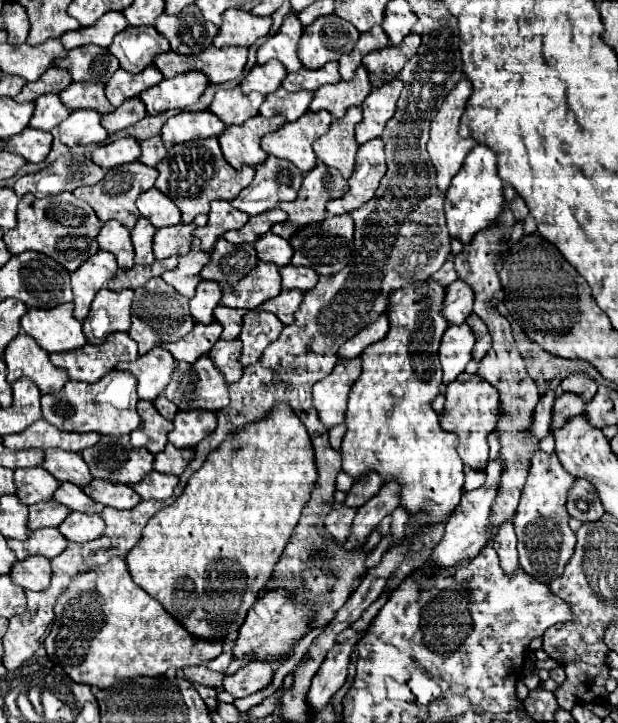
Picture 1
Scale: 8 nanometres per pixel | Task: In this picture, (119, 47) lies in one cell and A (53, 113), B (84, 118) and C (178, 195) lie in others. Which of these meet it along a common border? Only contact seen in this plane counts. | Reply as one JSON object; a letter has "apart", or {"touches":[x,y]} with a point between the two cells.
{"A":"apart","B":"apart","C":"apart"}

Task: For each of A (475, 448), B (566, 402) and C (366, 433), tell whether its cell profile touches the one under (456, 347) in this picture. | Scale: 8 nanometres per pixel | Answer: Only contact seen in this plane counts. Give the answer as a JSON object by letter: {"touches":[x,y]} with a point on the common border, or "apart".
{"A":{"touches":[456,377]},"B":"apart","C":{"touches":[438,355]}}

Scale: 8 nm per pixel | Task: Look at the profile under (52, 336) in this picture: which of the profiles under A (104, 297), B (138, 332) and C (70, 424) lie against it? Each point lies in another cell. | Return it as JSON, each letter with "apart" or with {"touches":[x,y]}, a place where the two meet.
{"A":{"touches":[83,332]},"B":"apart","C":"apart"}

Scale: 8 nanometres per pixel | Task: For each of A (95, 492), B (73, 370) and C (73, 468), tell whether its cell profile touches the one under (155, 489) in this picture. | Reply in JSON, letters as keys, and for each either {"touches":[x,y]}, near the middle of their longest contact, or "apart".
{"A":{"touches":[136,492]},"B":"apart","C":"apart"}

